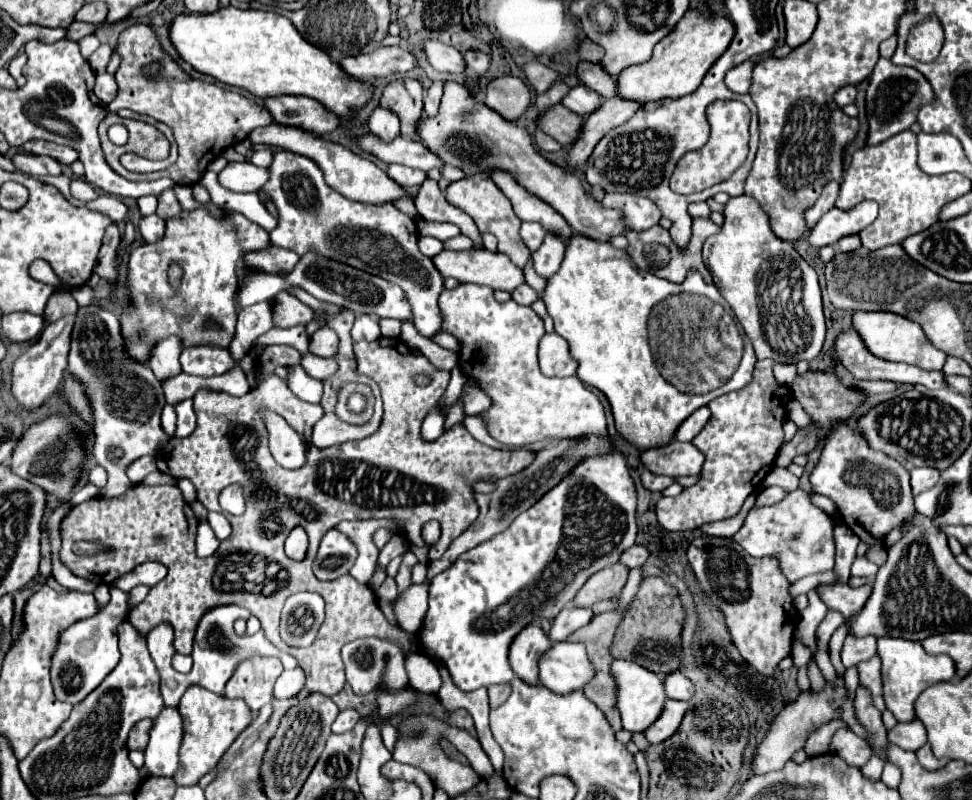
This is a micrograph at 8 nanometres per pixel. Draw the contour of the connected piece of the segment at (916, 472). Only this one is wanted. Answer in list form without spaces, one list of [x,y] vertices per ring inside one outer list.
[[[914,468],[910,472],[910,476],[912,476],[912,492],[916,496],[916,494],[932,488],[938,482],[940,472],[938,470],[932,470],[932,468]]]

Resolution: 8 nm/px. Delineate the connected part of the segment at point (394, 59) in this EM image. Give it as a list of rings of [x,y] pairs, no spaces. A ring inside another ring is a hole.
[[[380,46],[378,50],[370,54],[360,54],[360,56],[350,56],[338,60],[340,68],[352,76],[354,80],[364,80],[372,82],[376,78],[386,78],[390,74],[406,74],[408,70],[414,68],[414,54],[400,46],[390,46],[384,48]]]

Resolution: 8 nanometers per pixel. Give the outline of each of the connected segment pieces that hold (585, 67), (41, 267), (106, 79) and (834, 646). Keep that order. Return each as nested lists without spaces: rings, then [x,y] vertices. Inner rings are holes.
[[[580,62],[576,74],[578,74],[582,84],[586,84],[588,88],[596,90],[598,94],[602,94],[604,100],[616,96],[616,78],[610,76],[604,70],[604,66],[592,64],[592,62]]]
[[[42,259],[35,260],[29,267],[29,274],[35,280],[49,284],[55,291],[70,291],[71,289],[62,284],[57,275],[52,270],[48,262]]]
[[[104,72],[96,76],[96,86],[94,86],[94,94],[104,100],[104,102],[112,102],[116,96],[116,80],[112,74]]]
[[[844,620],[844,624],[842,624],[842,626],[840,626],[840,628],[834,632],[829,642],[830,660],[836,669],[836,672],[841,676],[844,676],[846,670],[842,664],[840,652],[844,640],[846,636],[848,636],[848,622],[850,622],[850,620]]]

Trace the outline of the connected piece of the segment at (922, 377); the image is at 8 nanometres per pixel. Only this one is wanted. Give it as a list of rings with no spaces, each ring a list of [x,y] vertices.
[[[842,330],[836,340],[834,340],[834,352],[838,356],[838,360],[842,362],[842,366],[856,378],[856,380],[892,380],[892,382],[902,382],[902,384],[924,384],[930,390],[936,388],[944,388],[944,374],[942,372],[928,372],[910,364],[896,364],[896,362],[888,362],[882,358],[876,358],[862,342],[860,334],[856,334],[856,330]]]

